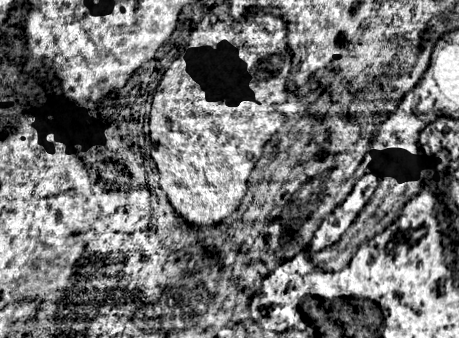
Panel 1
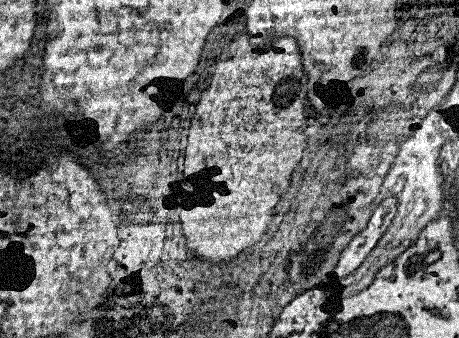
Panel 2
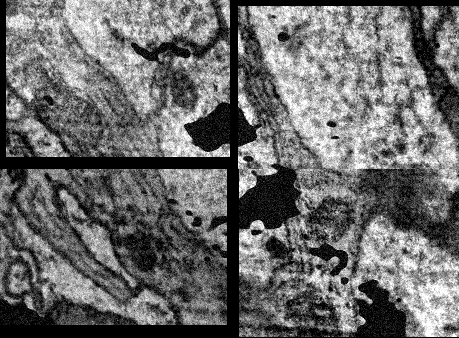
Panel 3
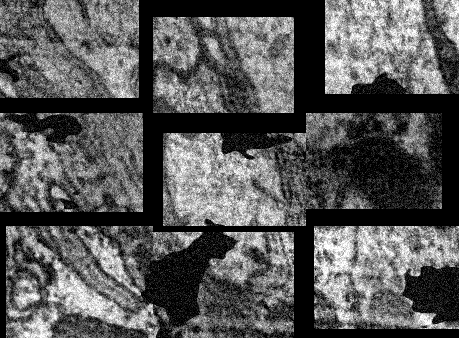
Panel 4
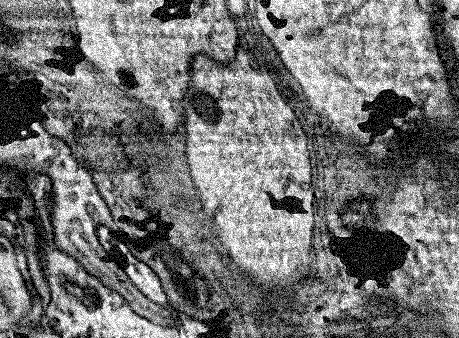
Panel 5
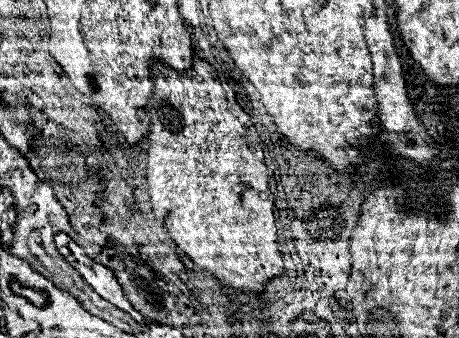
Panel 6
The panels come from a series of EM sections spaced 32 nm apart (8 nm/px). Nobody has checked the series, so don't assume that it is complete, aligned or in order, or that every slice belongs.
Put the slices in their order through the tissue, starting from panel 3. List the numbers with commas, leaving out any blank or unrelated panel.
3, 4, 6, 5, 2, 1

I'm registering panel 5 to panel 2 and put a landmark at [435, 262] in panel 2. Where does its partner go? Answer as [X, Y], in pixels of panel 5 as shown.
[72, 293]

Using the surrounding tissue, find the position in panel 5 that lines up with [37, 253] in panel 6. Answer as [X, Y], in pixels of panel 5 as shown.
[81, 248]

